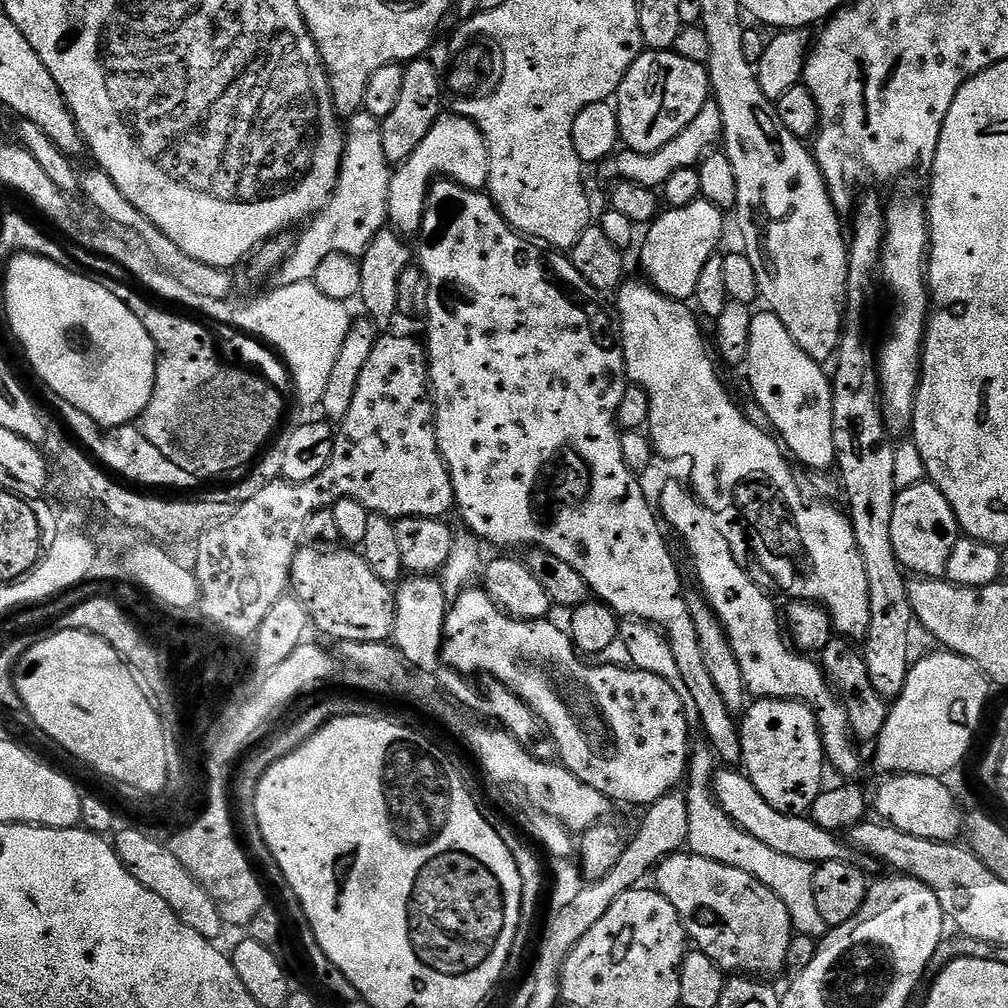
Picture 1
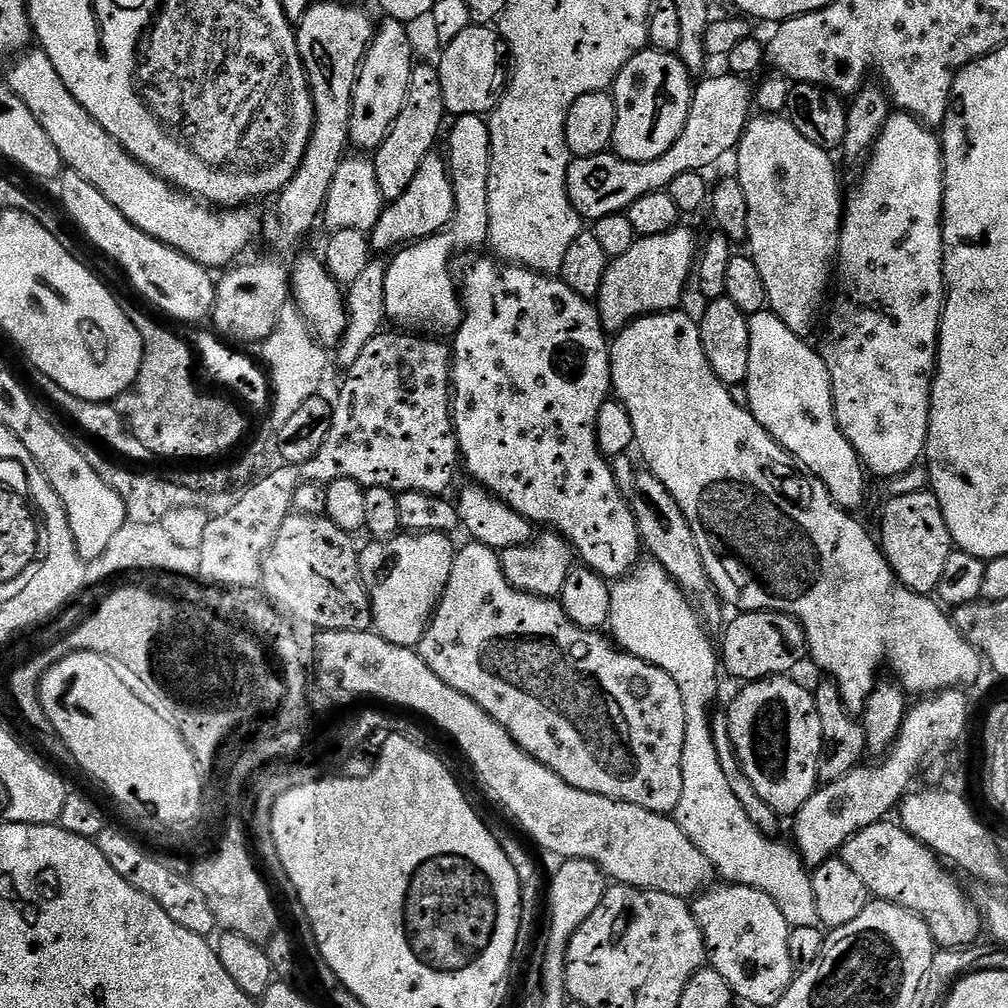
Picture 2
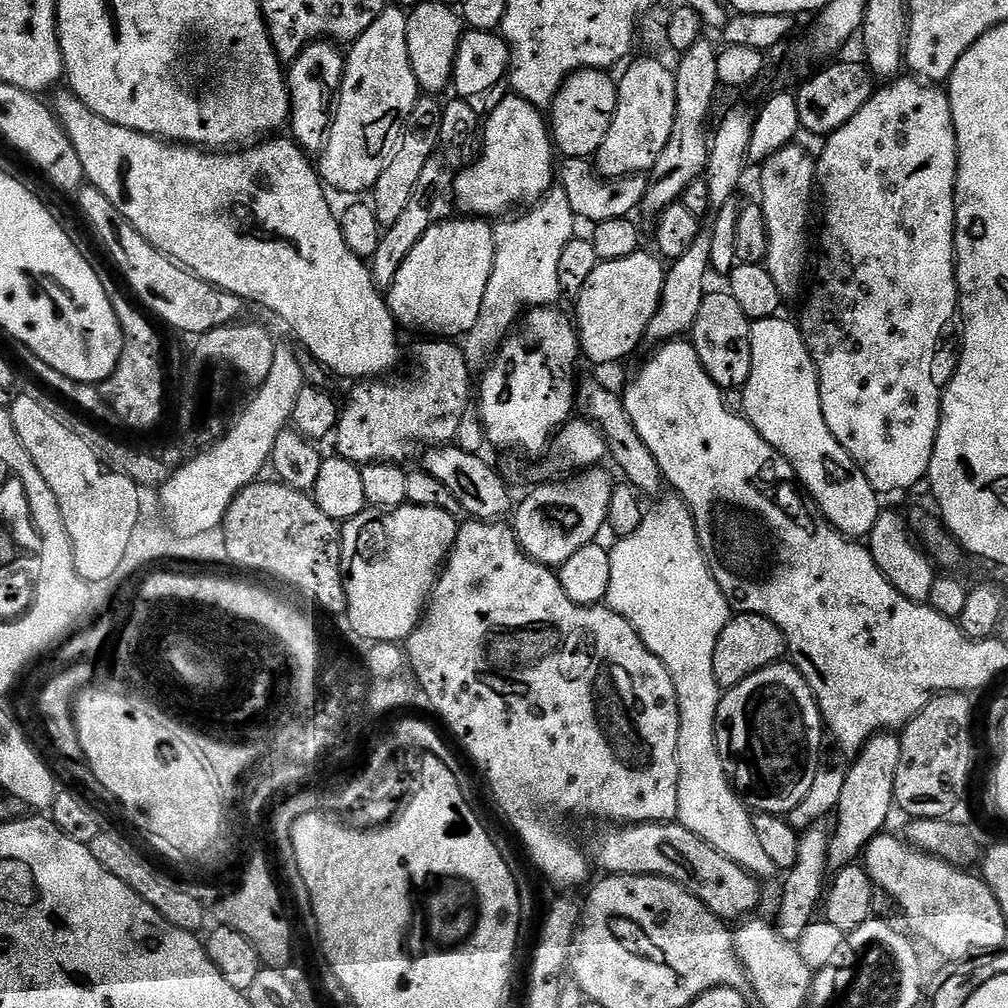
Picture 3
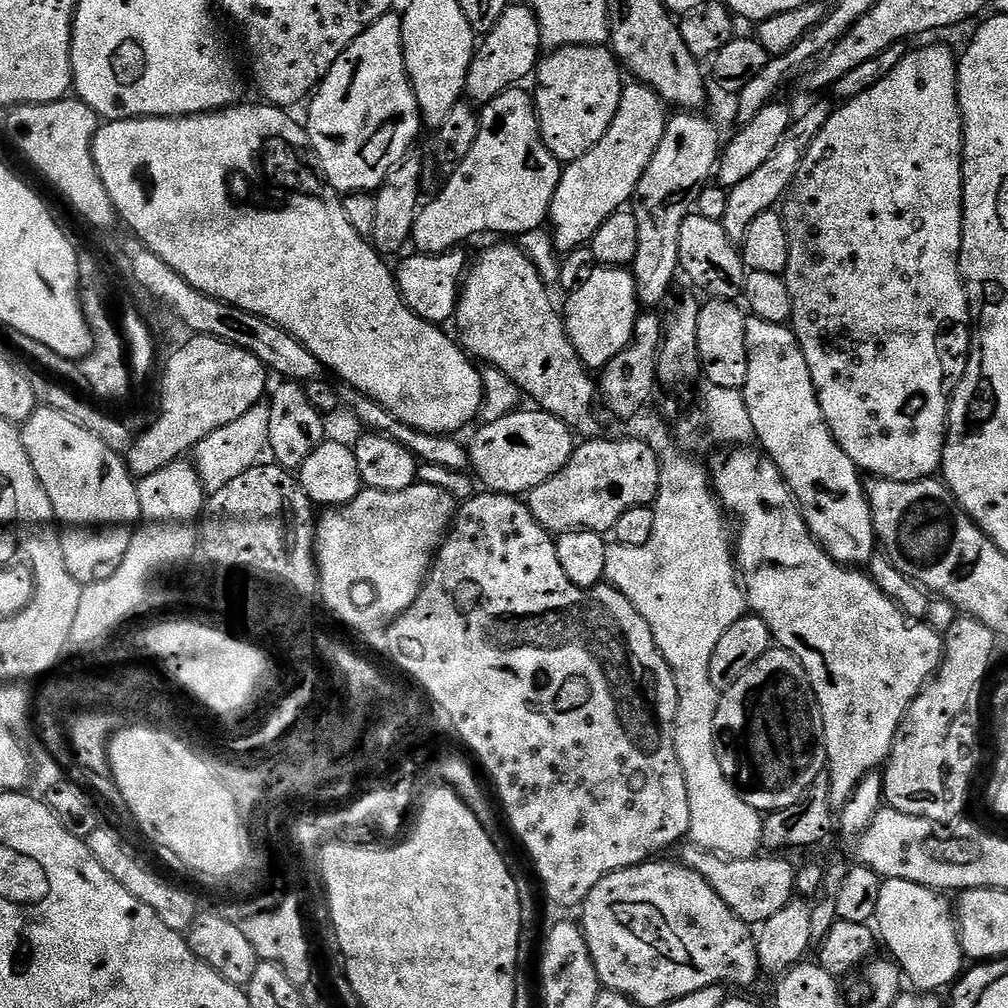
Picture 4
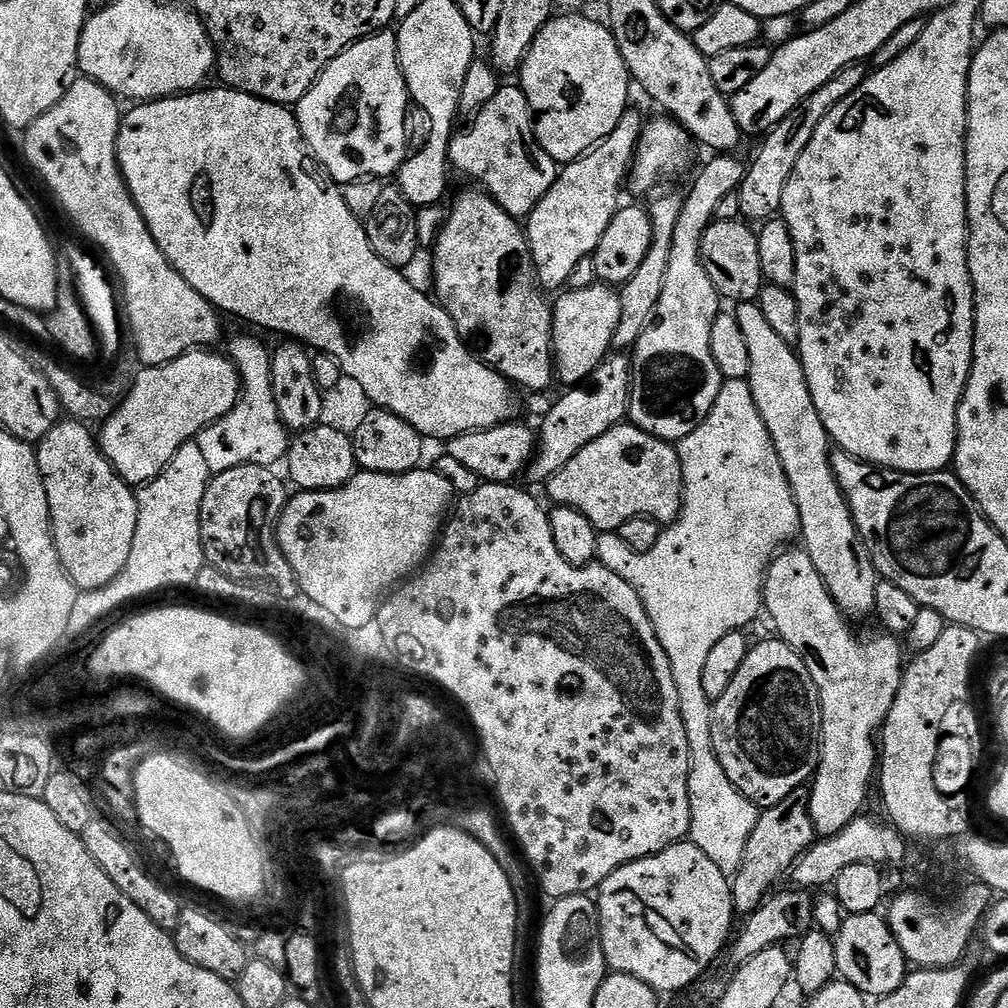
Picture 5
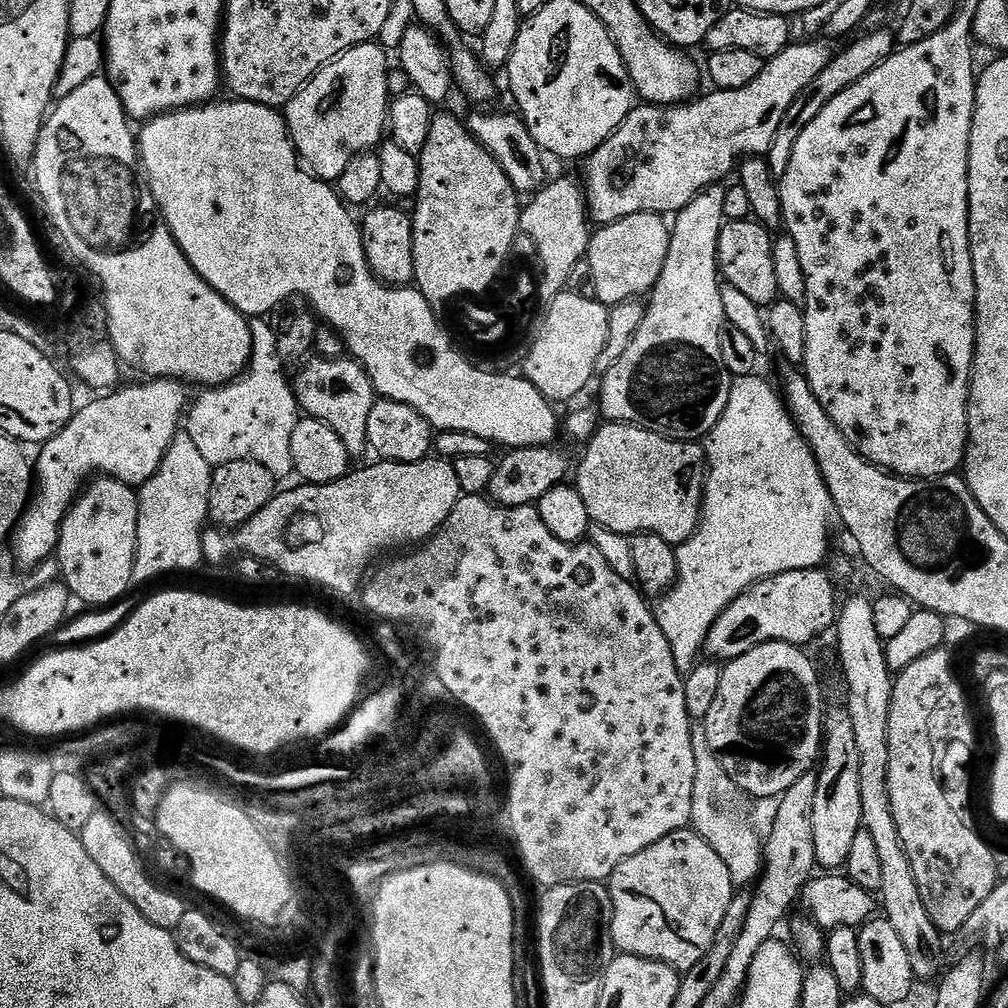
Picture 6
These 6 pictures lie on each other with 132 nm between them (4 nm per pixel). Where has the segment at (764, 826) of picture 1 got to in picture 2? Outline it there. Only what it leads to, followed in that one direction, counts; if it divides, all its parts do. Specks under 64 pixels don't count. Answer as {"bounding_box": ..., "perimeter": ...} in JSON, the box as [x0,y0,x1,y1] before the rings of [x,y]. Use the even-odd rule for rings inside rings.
{"bounding_box":[839,823,982,949],"perimeter":[[[888,823],[871,824],[858,834],[851,836],[840,849],[839,859],[844,860],[846,866],[850,866],[850,870],[854,870],[854,874],[858,874],[858,878],[862,878],[862,882],[875,899],[897,904],[921,916],[926,922],[933,940],[941,949],[965,949],[975,945],[977,943],[976,935],[982,932],[981,909],[977,905],[976,908],[972,905],[972,900],[964,893],[963,886],[947,872],[949,869],[942,863],[941,857],[931,852],[921,840],[911,836],[899,823]]]}

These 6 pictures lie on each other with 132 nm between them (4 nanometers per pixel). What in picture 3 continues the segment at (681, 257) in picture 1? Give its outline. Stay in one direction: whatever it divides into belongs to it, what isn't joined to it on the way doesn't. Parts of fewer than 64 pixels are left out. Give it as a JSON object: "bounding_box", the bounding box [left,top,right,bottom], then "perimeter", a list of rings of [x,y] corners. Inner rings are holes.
{"bounding_box":[574,250,666,364],"perimeter":[[[641,250],[630,258],[601,262],[590,274],[586,286],[575,297],[574,323],[580,334],[580,350],[592,364],[616,364],[624,360],[640,343],[645,343],[650,318],[660,305],[666,264],[659,255]]]}

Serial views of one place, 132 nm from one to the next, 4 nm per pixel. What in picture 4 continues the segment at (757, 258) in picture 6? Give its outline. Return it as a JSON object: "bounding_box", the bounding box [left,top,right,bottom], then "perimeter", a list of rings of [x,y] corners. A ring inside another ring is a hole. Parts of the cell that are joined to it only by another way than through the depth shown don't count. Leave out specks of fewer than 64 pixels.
{"bounding_box":[678,215,749,301],"perimeter":[[[690,215],[682,222],[682,234],[678,237],[680,272],[688,275],[702,291],[717,300],[739,301],[744,294],[744,283],[749,271],[744,267],[741,249],[728,237],[721,222]]]}

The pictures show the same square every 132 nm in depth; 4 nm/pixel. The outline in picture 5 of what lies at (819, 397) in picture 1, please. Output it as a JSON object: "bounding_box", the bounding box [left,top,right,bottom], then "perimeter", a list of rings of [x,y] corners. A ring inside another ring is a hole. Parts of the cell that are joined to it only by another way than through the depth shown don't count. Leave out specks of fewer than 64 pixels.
{"bounding_box":[734,303,878,618],"perimeter":[[[759,303],[737,304],[734,315],[750,349],[747,382],[750,394],[754,394],[754,406],[758,406],[762,422],[766,422],[766,430],[770,430],[774,450],[778,450],[782,470],[786,470],[798,506],[802,547],[840,611],[849,618],[871,617],[876,611],[874,590],[878,573],[856,529],[848,499],[832,473],[828,432],[822,426],[822,418],[818,418],[818,410],[814,410],[814,398],[810,398],[797,349],[778,338],[777,332],[766,323]]]}

